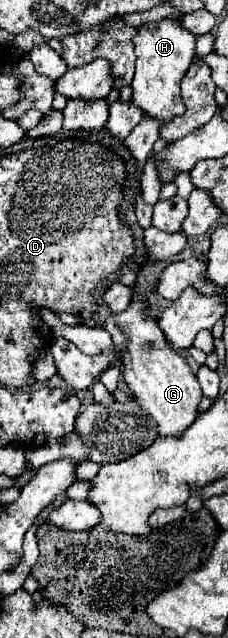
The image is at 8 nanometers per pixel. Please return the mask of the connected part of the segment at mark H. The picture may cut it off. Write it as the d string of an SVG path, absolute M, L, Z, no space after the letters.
M166 17L140 25L132 41L136 47L136 73L132 79L134 105L138 105L146 115L160 121L182 115L186 107L180 97L180 81L194 61L196 37L182 27L182 17Z

